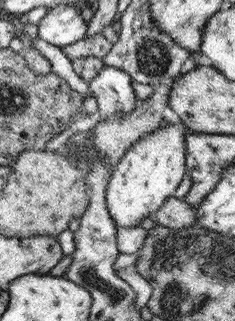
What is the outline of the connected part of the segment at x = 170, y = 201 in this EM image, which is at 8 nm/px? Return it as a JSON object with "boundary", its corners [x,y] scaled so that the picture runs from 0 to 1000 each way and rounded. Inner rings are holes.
{"boundary":[[[736,611],[702,620],[702,629],[634,670],[634,682],[664,698],[745,717],[826,701],[834,692],[826,648],[783,620]]]}

